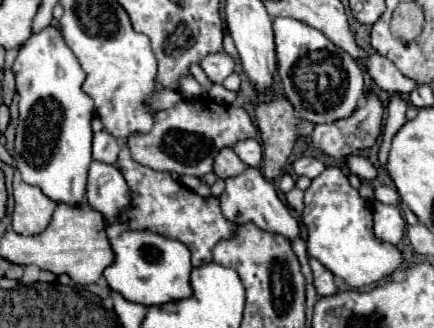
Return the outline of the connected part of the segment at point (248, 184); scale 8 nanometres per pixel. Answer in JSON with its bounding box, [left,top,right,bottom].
[220,168,300,240]

